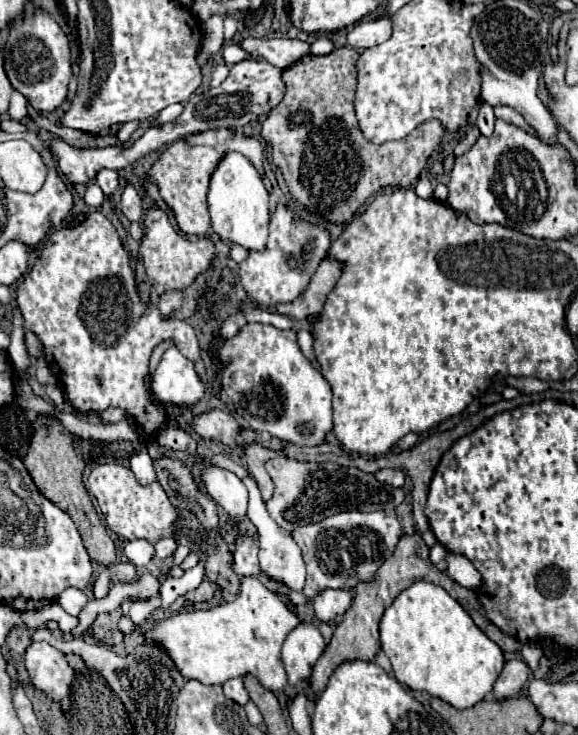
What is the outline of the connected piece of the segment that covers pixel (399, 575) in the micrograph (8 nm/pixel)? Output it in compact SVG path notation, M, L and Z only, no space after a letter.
M404 533L394 549L394 553L380 565L380 569L374 573L374 577L370 581L362 581L356 585L354 589L354 599L352 599L352 605L350 609L346 611L342 623L338 623L334 635L332 635L332 641L328 643L328 647L324 649L322 657L316 661L314 665L314 671L312 671L312 679L310 679L310 691L314 691L316 695L322 693L322 687L326 687L326 679L334 673L334 669L338 665L342 665L344 661L350 661L350 659L366 659L366 661L372 661L374 655L378 653L380 649L380 641L378 641L378 623L380 623L380 617L382 613L386 611L386 607L390 607L390 603L396 599L396 595L400 591L404 591L406 587L410 587L410 583L418 581L418 579L430 579L432 583L440 583L462 607L464 611L474 619L474 623L484 631L486 637L490 637L504 653L516 653L516 657L520 657L520 643L510 637L510 635L504 635L498 627L494 627L492 623L488 623L480 611L480 603L476 599L476 593L472 589L466 589L462 585L458 585L456 581L452 581L450 577L446 577L446 573L438 571L434 565L430 565L428 561L428 547L422 539L420 533Z

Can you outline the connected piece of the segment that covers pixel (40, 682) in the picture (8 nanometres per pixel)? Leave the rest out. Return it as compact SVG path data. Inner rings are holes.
M44 641L32 643L26 649L26 669L32 683L48 697L56 699L66 713L70 705L70 685L74 679L74 671L66 663L64 653Z

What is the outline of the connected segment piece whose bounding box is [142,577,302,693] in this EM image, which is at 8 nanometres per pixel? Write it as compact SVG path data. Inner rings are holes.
M256 577L242 579L244 589L232 603L222 603L220 607L206 611L172 613L166 619L154 621L142 633L142 641L164 649L186 681L196 679L204 685L222 685L232 677L244 677L250 673L268 691L276 693L288 683L280 653L284 639L302 621Z

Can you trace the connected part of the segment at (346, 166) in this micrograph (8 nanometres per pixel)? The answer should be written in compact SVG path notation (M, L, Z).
M342 47L342 49L334 49L330 55L322 55L322 57L306 55L306 57L298 59L296 63L292 63L290 67L286 67L284 73L282 73L282 79L284 79L288 91L286 91L284 99L280 101L280 105L274 107L274 109L268 113L266 121L262 123L262 133L260 133L260 135L266 139L266 143L270 143L270 147L272 147L272 161L282 169L282 175L284 175L288 187L290 187L290 193L292 193L304 207L308 207L308 209L314 211L314 213L324 215L324 217L326 217L328 221L332 221L332 223L348 223L348 221L354 217L354 213L366 203L366 199L370 199L374 193L378 193L378 191L384 189L384 187L390 187L390 185L394 185L394 187L404 187L404 189L412 187L412 185L418 181L418 175L420 175L422 167L426 165L428 157L430 157L432 151L438 147L438 143L440 143L440 139L442 139L442 135L444 135L442 123L438 123L438 121L434 119L434 121L426 121L426 123L418 125L410 135L406 135L406 137L400 139L400 141L388 141L388 143L382 143L382 145L374 145L374 143L370 143L370 141L362 135L362 131L360 131L360 127L358 127L358 121L356 121L356 115L354 115L356 59L358 59L358 55L360 55L360 53L358 53L354 47Z

